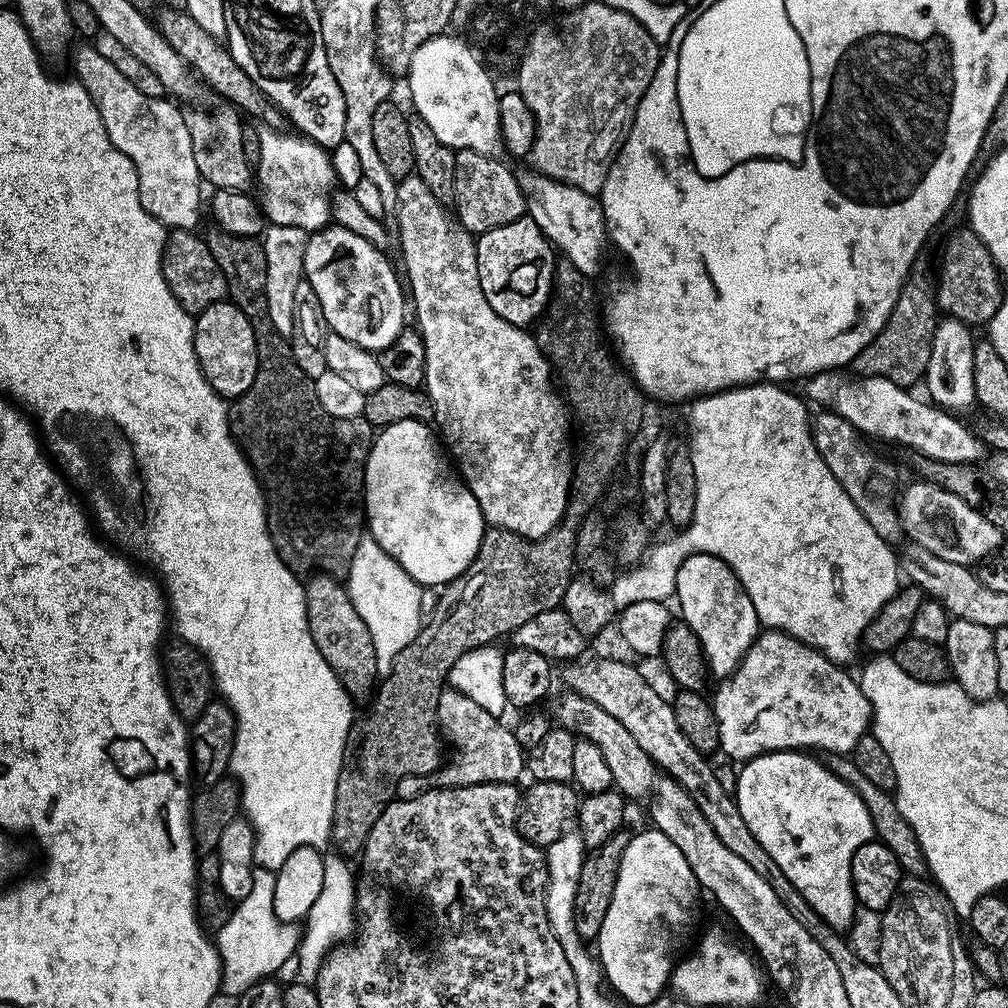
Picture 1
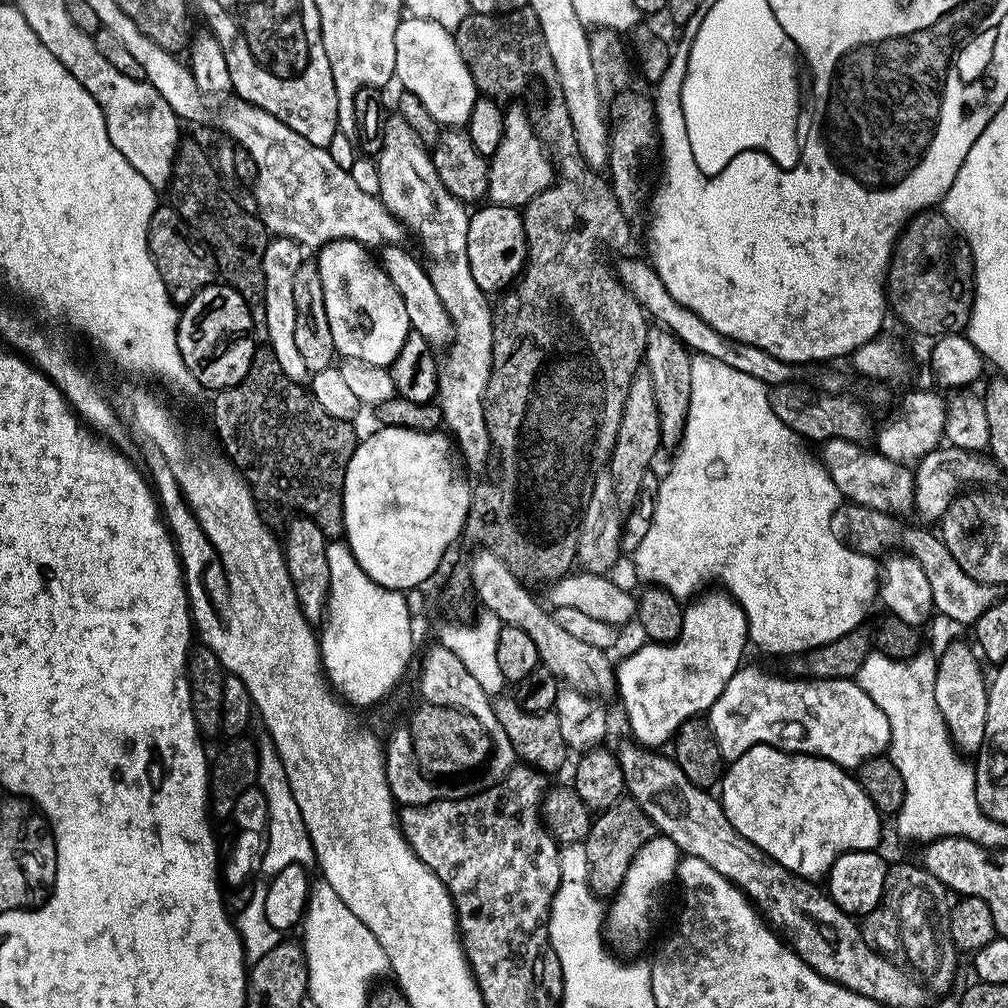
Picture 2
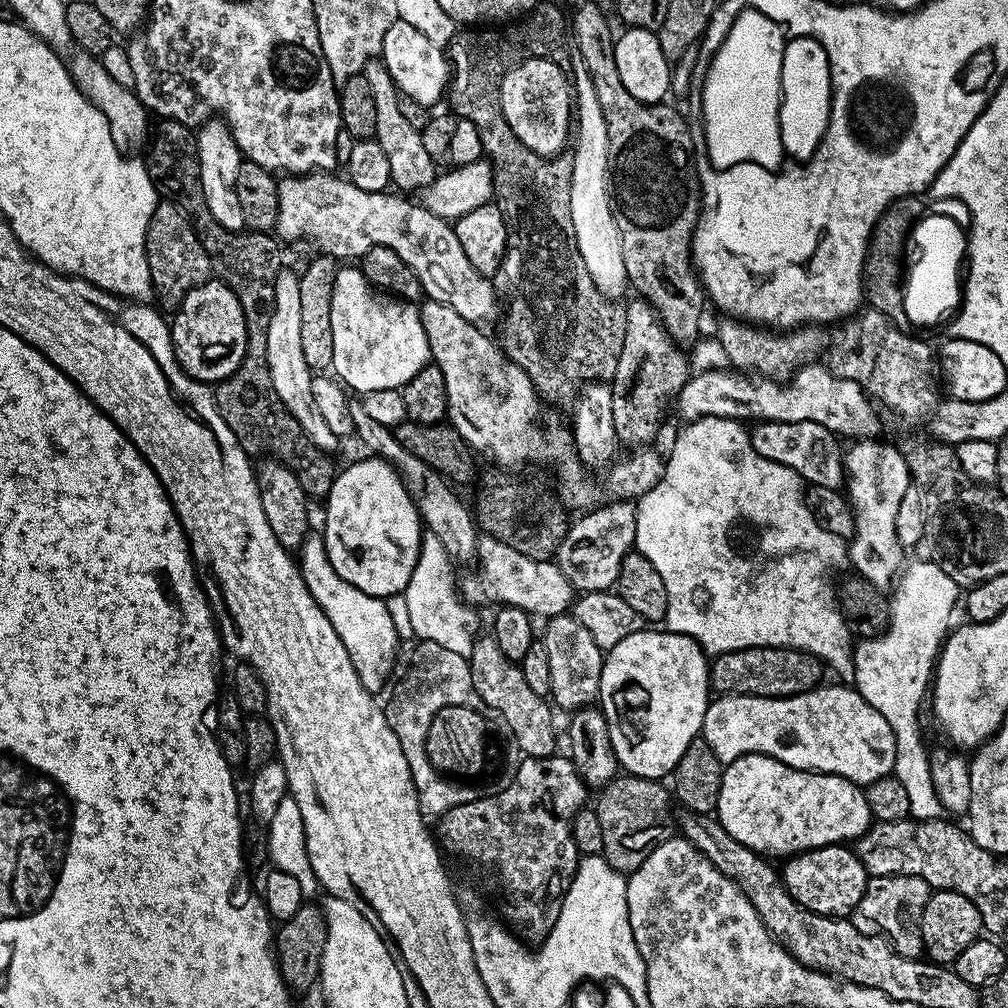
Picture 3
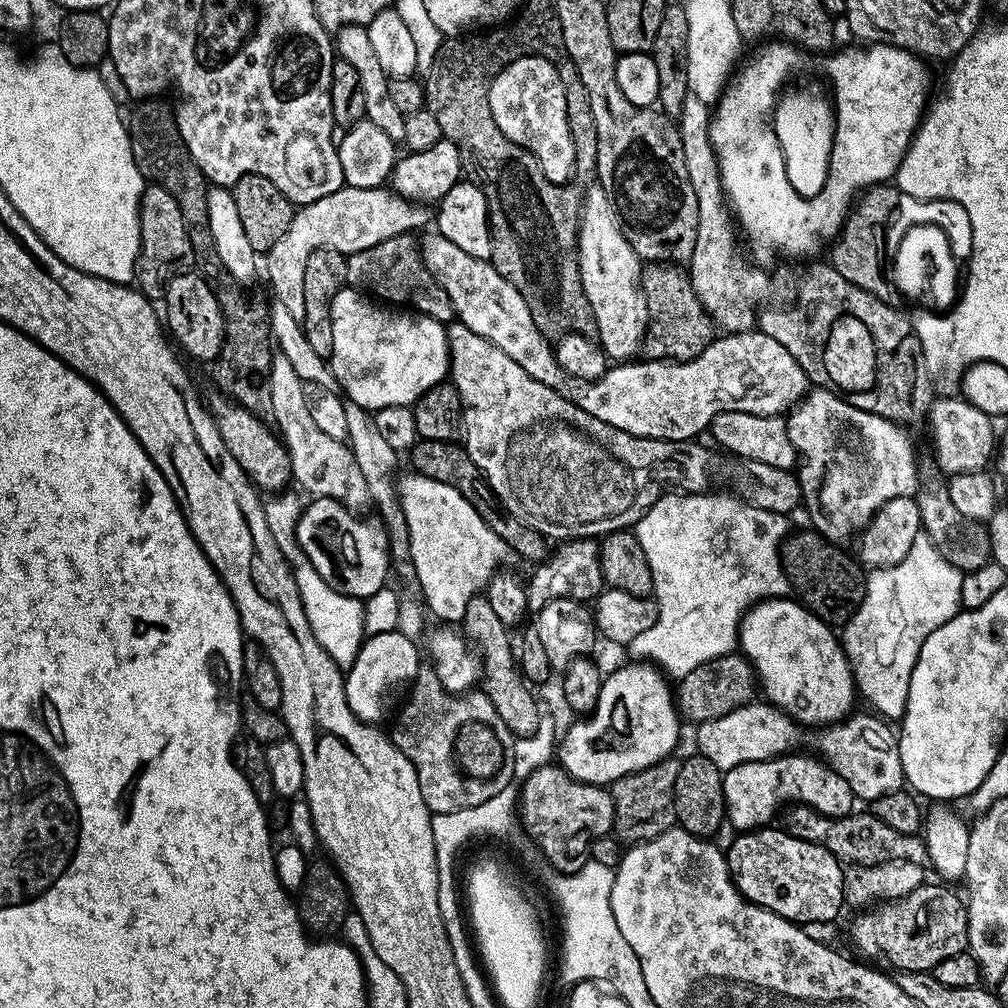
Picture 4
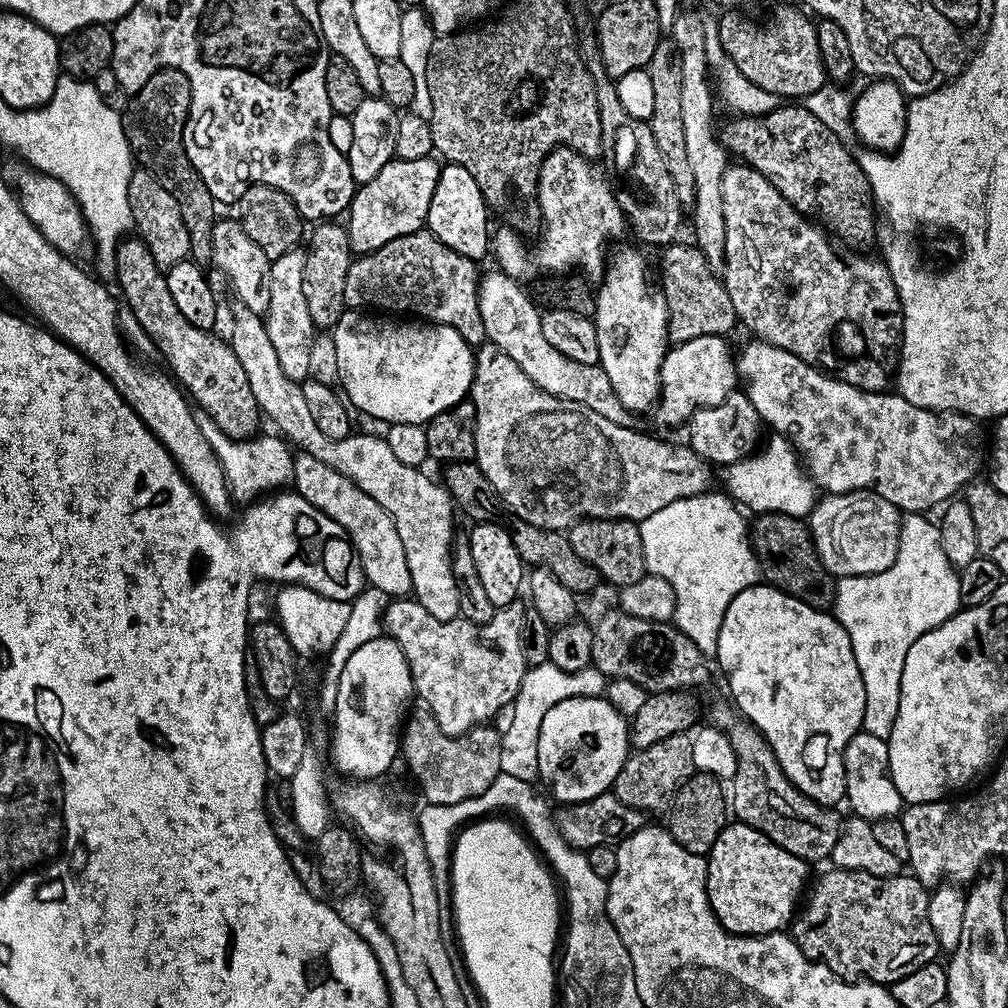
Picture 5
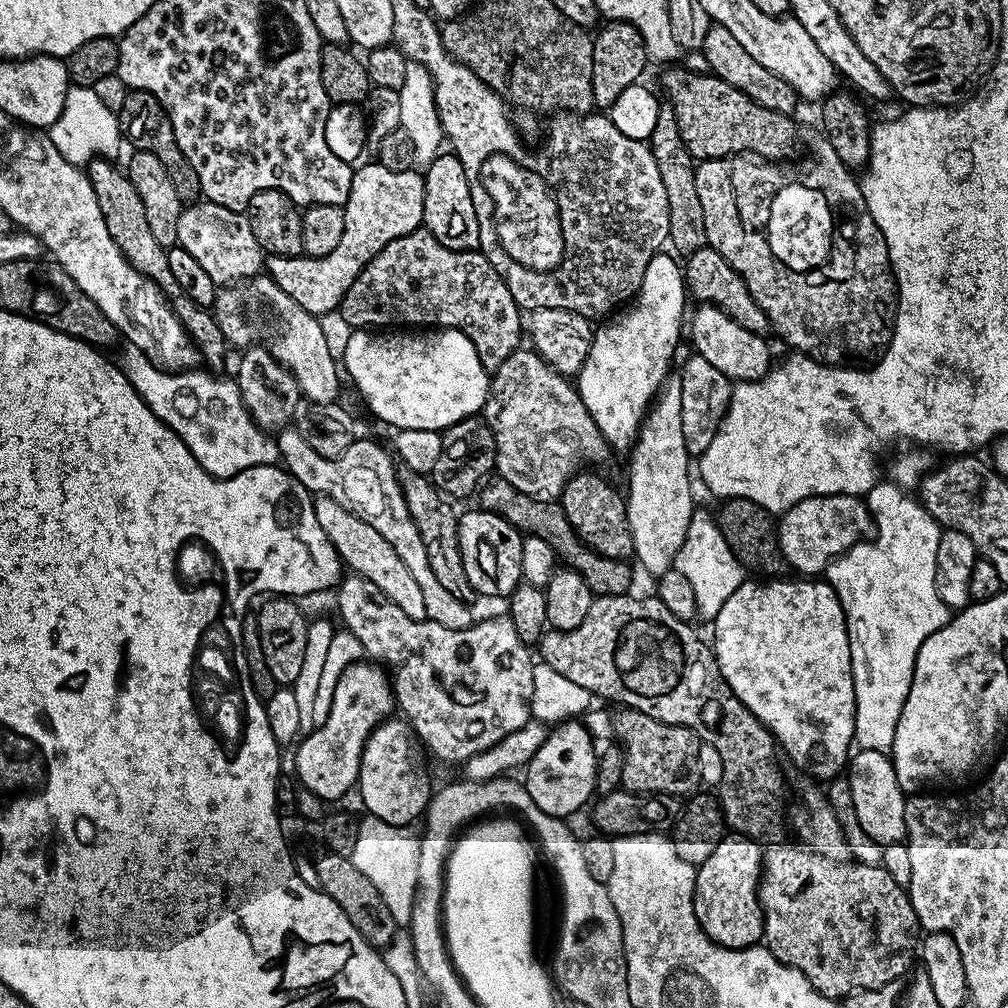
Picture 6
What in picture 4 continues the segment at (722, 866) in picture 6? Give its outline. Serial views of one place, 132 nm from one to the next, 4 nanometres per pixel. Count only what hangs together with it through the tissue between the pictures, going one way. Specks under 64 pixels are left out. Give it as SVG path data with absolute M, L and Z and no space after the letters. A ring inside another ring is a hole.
M780 826L744 830L737 836L740 837L726 848L728 870L736 889L751 904L801 926L824 924L845 907L845 865L830 850L814 846L814 842L802 842L802 838L794 838Z

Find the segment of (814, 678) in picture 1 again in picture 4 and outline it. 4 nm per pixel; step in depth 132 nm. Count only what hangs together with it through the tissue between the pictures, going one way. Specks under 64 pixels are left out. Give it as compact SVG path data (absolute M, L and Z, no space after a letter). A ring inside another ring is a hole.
M753 702L726 714L722 718L708 720L696 731L699 755L705 756L714 766L727 770L739 764L749 764L759 760L774 760L778 756L791 753L796 744L796 724L779 707ZM876 714L852 715L845 715L843 720L819 729L820 737L816 744L820 747L819 755L824 763L848 783L857 801L870 802L874 798L882 798L882 794L901 791L906 781L900 761L900 741L893 725Z

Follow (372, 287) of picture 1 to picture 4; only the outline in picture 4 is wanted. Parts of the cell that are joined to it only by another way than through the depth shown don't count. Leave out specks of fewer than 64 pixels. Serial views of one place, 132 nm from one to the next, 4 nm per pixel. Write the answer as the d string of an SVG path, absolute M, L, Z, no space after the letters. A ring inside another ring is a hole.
M345 286L342 290L338 290L338 294L334 294L334 302L332 303L332 321L334 322L334 350L330 357L330 367L337 382L340 384L343 395L358 404L358 406L375 410L385 408L386 406L402 406L409 407L416 403L416 400L426 394L426 390L430 390L436 384L445 383L446 377L449 375L448 370L448 330L441 321L430 318L429 316L421 316L420 313L411 310L397 310L392 306L385 306L383 303L377 302L373 297L356 291L355 288Z

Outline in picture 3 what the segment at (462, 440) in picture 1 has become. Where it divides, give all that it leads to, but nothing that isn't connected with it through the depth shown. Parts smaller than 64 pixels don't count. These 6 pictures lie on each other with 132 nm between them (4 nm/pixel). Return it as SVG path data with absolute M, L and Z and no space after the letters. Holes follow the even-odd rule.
M379 59L369 62L362 75L370 82L370 91L374 93L374 111L378 117L375 139L382 146L387 160L390 161L390 174L392 184L405 193L429 188L436 181L438 175L438 164L430 158L426 151L426 146L422 146L420 129L415 124L406 122L406 118L398 110L398 98L401 91L396 87L396 83L390 78L388 68Z

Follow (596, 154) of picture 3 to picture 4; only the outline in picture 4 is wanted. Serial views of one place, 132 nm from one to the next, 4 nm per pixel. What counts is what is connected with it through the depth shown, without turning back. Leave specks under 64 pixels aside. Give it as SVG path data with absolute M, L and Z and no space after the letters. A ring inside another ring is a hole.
M599 183L588 185L580 205L580 222L576 238L576 250L580 254L580 277L582 290L588 299L592 311L594 332L598 343L604 349L604 355L612 362L628 362L633 359L635 352L641 351L644 342L644 332L648 329L648 300L640 288L640 270L642 261L634 254L630 242L622 234L618 226L618 218L608 201L608 195Z

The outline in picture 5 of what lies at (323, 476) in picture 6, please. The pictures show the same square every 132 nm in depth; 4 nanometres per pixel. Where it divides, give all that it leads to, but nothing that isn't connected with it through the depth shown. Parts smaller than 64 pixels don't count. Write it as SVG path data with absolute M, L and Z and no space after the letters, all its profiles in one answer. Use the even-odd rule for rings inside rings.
M233 303L232 324L236 329L230 335L230 343L234 354L238 354L238 362L242 362L242 370L246 370L246 379L250 382L250 390L254 390L254 398L258 402L261 413L272 419L277 433L293 449L305 456L318 458L318 462L326 462L334 470L346 474L350 482L354 482L394 522L398 530L398 538L402 538L402 550L406 550L406 566L410 566L412 592L414 599L434 618L454 620L460 616L460 591L454 582L452 573L452 497L428 476L423 476L420 468L406 466L406 462L398 462L387 439L368 437L361 434L349 434L346 438L335 440L326 438L314 418L310 418L310 405L302 394L300 384L292 381L283 373L278 362L274 345L268 333L268 325L261 316L248 310L244 304Z

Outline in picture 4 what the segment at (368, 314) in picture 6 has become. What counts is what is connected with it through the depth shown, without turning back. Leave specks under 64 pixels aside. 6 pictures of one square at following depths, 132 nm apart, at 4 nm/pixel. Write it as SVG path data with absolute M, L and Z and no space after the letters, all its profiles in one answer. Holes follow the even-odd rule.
M412 234L386 238L386 242L378 242L378 246L370 246L370 250L362 250L348 257L346 262L347 287L355 288L380 302L392 306L403 306L405 309L418 312L421 316L429 316L441 322L453 319L452 303L438 286L436 279L426 270L424 258L420 251L417 237Z

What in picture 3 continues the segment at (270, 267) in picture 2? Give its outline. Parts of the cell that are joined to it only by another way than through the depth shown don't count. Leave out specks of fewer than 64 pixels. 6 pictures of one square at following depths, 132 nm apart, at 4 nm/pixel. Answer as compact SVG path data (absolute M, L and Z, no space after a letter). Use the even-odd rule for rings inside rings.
M282 270L276 279L274 286L274 314L270 314L270 326L266 333L266 342L262 350L268 359L270 366L270 382L274 382L274 390L278 398L290 410L290 414L302 426L302 430L322 451L335 453L338 438L326 426L322 413L318 406L314 406L314 394L312 393L313 371L306 366L306 358L302 358L302 333L300 332L300 296L298 286L300 285L297 273Z

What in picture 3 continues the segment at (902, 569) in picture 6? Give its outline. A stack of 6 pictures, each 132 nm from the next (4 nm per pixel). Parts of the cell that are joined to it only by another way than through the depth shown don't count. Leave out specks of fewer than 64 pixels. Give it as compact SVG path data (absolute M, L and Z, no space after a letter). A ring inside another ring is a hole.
M921 558L921 560L916 560L912 565L911 564L912 561L901 571L898 579L895 581L894 591L890 596L890 607L888 609L888 628L885 630L884 635L876 636L872 640L860 640L859 643L855 645L854 675L856 675L856 681L854 681L854 687L857 692L862 694L862 698L866 698L866 702L870 702L870 706L874 706L874 710L878 710L878 714L882 714L882 718L886 718L886 722L890 722L890 730L894 730L894 742L896 743L896 767L894 769L894 775L898 778L898 782L902 782L902 787L906 790L906 795L910 797L911 819L934 820L941 815L942 809L940 799L937 798L936 791L932 785L930 752L929 749L924 749L924 740L920 737L920 703L922 703L923 700L925 703L926 693L930 688L930 681L934 676L936 661L940 655L942 641L949 635L950 627L948 628L948 623L952 620L952 611L958 608L958 601L962 596L962 589L959 584L954 582L954 578L950 578L947 574L942 574L942 570L939 566L932 563L932 561L927 558Z

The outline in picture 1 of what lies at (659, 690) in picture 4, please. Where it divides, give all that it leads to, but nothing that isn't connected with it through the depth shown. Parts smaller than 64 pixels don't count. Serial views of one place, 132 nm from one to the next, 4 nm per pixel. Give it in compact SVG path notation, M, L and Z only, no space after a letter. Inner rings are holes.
M701 552L688 555L685 562L682 562L682 566L678 568L675 586L675 599L680 606L681 619L702 642L709 673L715 679L727 679L736 671L741 658L759 636L762 626L748 593L743 590L740 580L728 564L717 556Z

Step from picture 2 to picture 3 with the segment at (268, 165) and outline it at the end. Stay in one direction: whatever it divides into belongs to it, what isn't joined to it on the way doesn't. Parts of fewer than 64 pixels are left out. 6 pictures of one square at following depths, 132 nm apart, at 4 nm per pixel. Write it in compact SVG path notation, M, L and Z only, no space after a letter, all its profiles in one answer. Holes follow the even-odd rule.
M300 174L283 177L277 183L278 218L274 232L281 241L306 238L316 242L321 255L337 260L358 260L374 246L386 246L414 270L421 293L427 299L442 302L450 306L450 310L458 310L462 318L477 326L483 325L483 320L495 318L493 281L470 266L470 258L466 258L466 250L462 250L462 242L458 242L458 234L449 221L430 214L423 203L414 204L403 195L391 196L388 190L364 191L346 178L335 176Z

